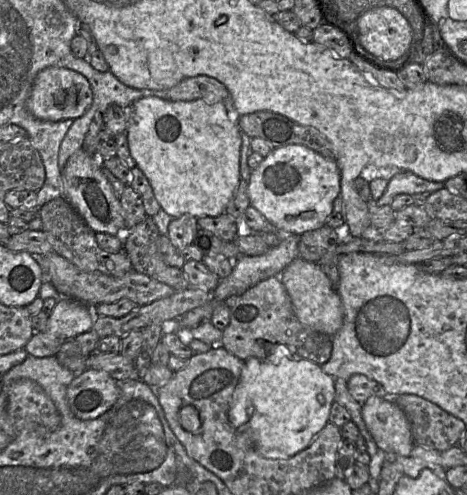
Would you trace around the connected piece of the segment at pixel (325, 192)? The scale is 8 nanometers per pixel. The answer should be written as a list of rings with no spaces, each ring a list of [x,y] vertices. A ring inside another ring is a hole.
[[[302,145],[272,149],[259,167],[251,171],[247,186],[250,206],[258,210],[280,235],[301,236],[326,225],[340,191],[336,161]]]

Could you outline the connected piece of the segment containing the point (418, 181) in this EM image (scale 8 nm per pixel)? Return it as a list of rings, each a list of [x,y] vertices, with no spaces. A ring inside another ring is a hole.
[[[400,170],[389,181],[384,194],[376,202],[376,206],[391,204],[394,197],[400,194],[415,195],[418,193],[432,193],[444,187],[442,182],[425,180],[410,171]]]

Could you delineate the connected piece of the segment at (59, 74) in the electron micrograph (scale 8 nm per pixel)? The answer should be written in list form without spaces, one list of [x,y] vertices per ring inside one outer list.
[[[49,67],[37,74],[27,101],[27,109],[37,119],[58,122],[80,118],[91,107],[92,102],[92,88],[82,74],[66,68]]]

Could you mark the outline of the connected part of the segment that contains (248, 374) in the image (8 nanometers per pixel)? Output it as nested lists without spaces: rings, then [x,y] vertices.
[[[273,345],[270,346],[270,352],[265,359],[249,358],[244,361],[238,384],[232,396],[228,417],[231,425],[236,429],[237,432],[247,432],[249,434],[249,439],[252,446],[260,455],[269,459],[287,459],[306,449],[317,434],[329,422],[330,409],[334,401],[334,382],[329,375],[322,371],[320,365],[303,359],[297,354],[292,354],[285,345]]]

